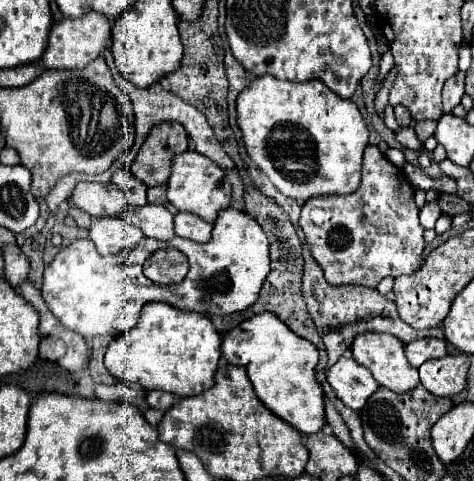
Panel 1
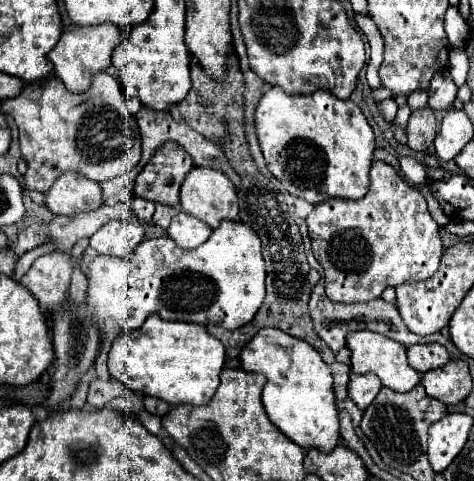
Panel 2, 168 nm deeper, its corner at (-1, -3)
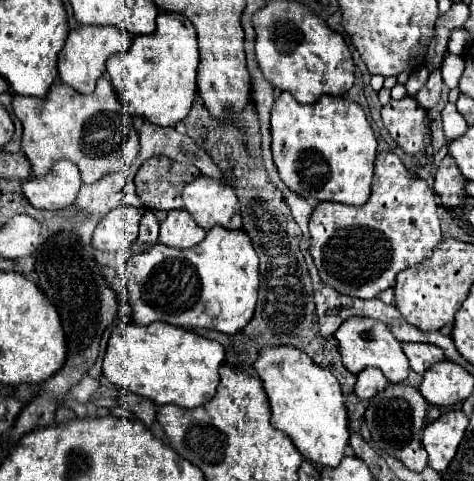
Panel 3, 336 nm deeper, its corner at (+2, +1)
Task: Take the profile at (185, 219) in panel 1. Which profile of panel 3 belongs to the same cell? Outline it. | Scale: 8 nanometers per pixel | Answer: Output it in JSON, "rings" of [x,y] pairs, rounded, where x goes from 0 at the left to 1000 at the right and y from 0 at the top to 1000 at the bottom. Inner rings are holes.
{"rings":[[[363,439],[338,464],[333,505],[371,514],[371,518],[397,518],[418,509],[430,493],[435,493],[435,480],[414,468],[414,459],[401,451],[397,439]]]}

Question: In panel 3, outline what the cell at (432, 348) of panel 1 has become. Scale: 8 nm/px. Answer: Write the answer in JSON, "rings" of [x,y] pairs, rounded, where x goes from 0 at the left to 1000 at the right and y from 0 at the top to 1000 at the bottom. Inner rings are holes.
{"rings":[[[848,713],[848,726],[878,775],[903,771],[916,755],[937,746],[937,730],[907,713]]]}

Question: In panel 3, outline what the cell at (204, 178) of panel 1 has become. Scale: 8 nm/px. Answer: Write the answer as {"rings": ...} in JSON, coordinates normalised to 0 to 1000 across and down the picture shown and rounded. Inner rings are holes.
{"rings":[[[422,364],[388,389],[384,414],[388,435],[435,480],[451,468],[473,476],[511,476],[502,410],[473,376]]]}

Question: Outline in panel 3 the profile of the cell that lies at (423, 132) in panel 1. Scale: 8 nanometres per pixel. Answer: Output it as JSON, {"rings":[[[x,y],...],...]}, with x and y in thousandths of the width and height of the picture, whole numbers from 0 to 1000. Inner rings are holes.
{"rings":[[[869,202],[814,214],[806,252],[852,318],[895,322],[895,297],[907,293],[907,281],[899,281],[899,231]]]}

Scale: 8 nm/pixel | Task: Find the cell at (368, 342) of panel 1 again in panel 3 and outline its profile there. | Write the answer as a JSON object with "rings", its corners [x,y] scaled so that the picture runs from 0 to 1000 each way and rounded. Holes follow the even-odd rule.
{"rings":[[[738,659],[713,680],[705,701],[713,705],[713,730],[722,738],[722,755],[738,775],[755,780],[772,763],[793,763],[814,780],[823,796],[848,796],[861,784],[861,746],[848,730],[848,713],[823,692],[823,684],[810,672],[793,663]]]}

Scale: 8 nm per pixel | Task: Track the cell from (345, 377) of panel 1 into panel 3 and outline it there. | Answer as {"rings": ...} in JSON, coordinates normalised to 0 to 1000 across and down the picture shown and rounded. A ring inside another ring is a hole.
{"rings":[[[768,767],[759,780],[755,780],[755,792],[751,792],[751,821],[759,830],[781,830],[789,825],[793,817],[802,817],[810,805],[819,800],[819,788],[810,784],[810,775],[802,775],[802,767]]]}

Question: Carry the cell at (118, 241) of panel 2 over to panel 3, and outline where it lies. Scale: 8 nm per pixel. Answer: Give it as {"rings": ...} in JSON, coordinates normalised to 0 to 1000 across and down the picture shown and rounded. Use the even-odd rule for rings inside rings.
{"rings":[[[253,426],[236,435],[198,476],[194,514],[215,522],[262,522],[291,493],[300,435]]]}

